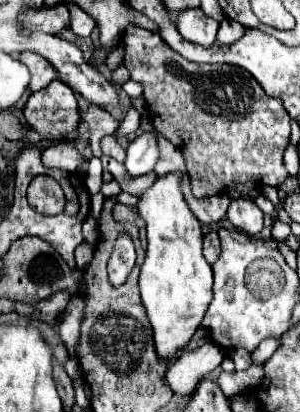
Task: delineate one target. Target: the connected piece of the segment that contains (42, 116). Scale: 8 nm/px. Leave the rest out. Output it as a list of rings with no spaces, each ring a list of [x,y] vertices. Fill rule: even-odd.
[[[54,79],[48,87],[30,95],[24,119],[44,139],[74,139],[80,121],[74,91],[60,79]]]

